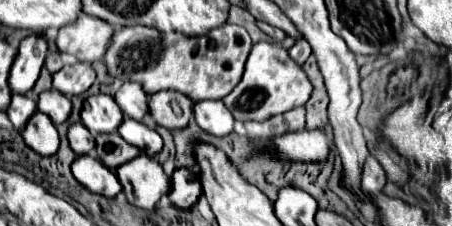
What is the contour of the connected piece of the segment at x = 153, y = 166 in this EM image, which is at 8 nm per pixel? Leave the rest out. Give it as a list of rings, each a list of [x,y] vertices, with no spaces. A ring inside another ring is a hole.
[[[143,152],[139,158],[133,158],[131,162],[119,166],[117,178],[129,204],[137,208],[153,210],[159,198],[169,192],[169,176],[163,172],[161,164],[155,158]]]

